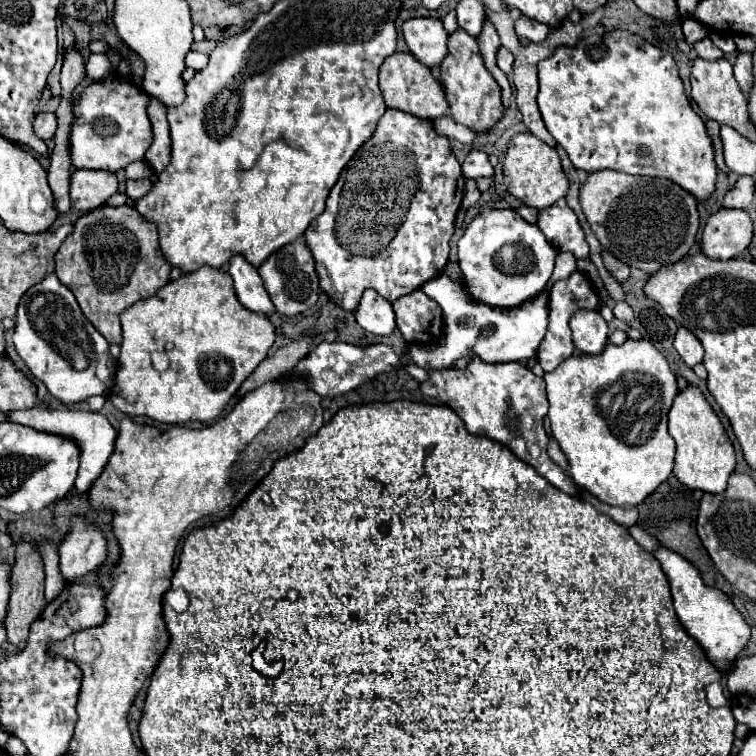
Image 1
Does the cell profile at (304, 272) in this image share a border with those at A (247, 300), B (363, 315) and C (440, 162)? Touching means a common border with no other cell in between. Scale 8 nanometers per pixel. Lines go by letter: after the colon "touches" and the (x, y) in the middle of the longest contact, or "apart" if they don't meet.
A: touches (265, 290)
B: apart
C: touches (314, 264)

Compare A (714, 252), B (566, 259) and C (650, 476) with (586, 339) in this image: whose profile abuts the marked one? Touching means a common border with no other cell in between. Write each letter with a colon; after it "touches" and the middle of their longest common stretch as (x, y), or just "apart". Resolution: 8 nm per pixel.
A: apart
B: apart
C: touches (595, 354)

